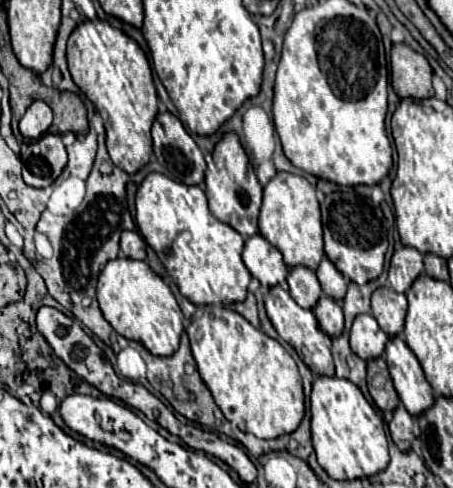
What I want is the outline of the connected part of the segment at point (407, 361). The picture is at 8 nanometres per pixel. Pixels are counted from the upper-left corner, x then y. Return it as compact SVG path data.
M392 337L388 341L386 363L402 405L412 417L420 417L426 409L432 407L434 393L416 355L410 351L402 337Z

